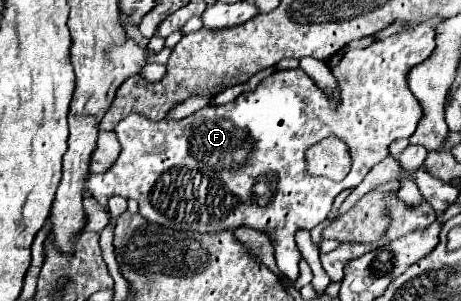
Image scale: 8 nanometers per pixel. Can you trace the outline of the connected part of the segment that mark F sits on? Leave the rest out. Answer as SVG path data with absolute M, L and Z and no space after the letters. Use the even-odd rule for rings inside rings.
M432 17L420 23L414 31L374 41L366 49L348 49L338 65L332 67L332 75L336 77L340 91L338 101L332 101L330 95L302 69L290 69L272 73L272 77L266 77L254 91L242 93L226 105L204 107L180 121L150 121L146 115L130 113L114 129L122 145L120 157L102 175L90 173L84 185L100 205L106 205L114 195L136 199L144 219L178 231L218 233L236 227L262 229L274 241L278 269L290 281L296 281L298 261L302 255L294 243L294 233L298 229L312 229L324 221L332 209L334 197L348 187L356 187L376 163L390 155L388 145L396 139L410 137L422 119L424 111L406 85L406 73L434 53L436 27L440 23L442 17ZM328 135L344 139L352 153L352 171L346 181L340 183L334 183L328 177L306 175L304 151Z

